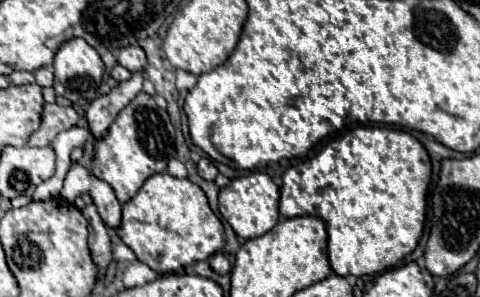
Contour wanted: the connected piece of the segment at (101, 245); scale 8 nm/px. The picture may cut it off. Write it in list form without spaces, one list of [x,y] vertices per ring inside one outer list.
[[[89,202],[85,206],[83,216],[87,218],[87,224],[89,224],[89,246],[91,246],[95,264],[99,266],[99,278],[103,278],[105,268],[111,262],[111,240],[109,240],[105,224],[97,212],[95,202]]]

